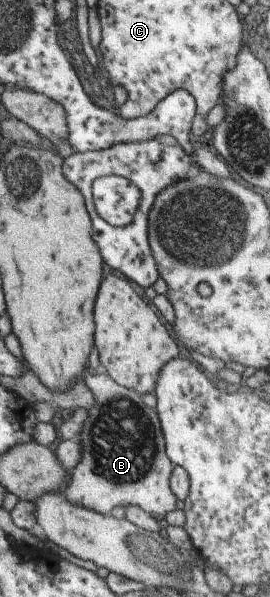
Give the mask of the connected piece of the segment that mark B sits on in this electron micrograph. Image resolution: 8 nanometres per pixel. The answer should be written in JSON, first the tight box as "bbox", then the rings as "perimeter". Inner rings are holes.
{"bbox":[64,370,178,521],"perimeter":[[[84,370],[82,379],[95,397],[95,406],[89,410],[83,432],[78,436],[82,444],[82,459],[69,472],[70,482],[64,496],[70,503],[109,515],[115,506],[135,505],[162,521],[173,512],[178,498],[170,487],[174,465],[166,453],[166,442],[155,408],[143,402],[143,395],[117,384],[109,375],[98,375]]]}

